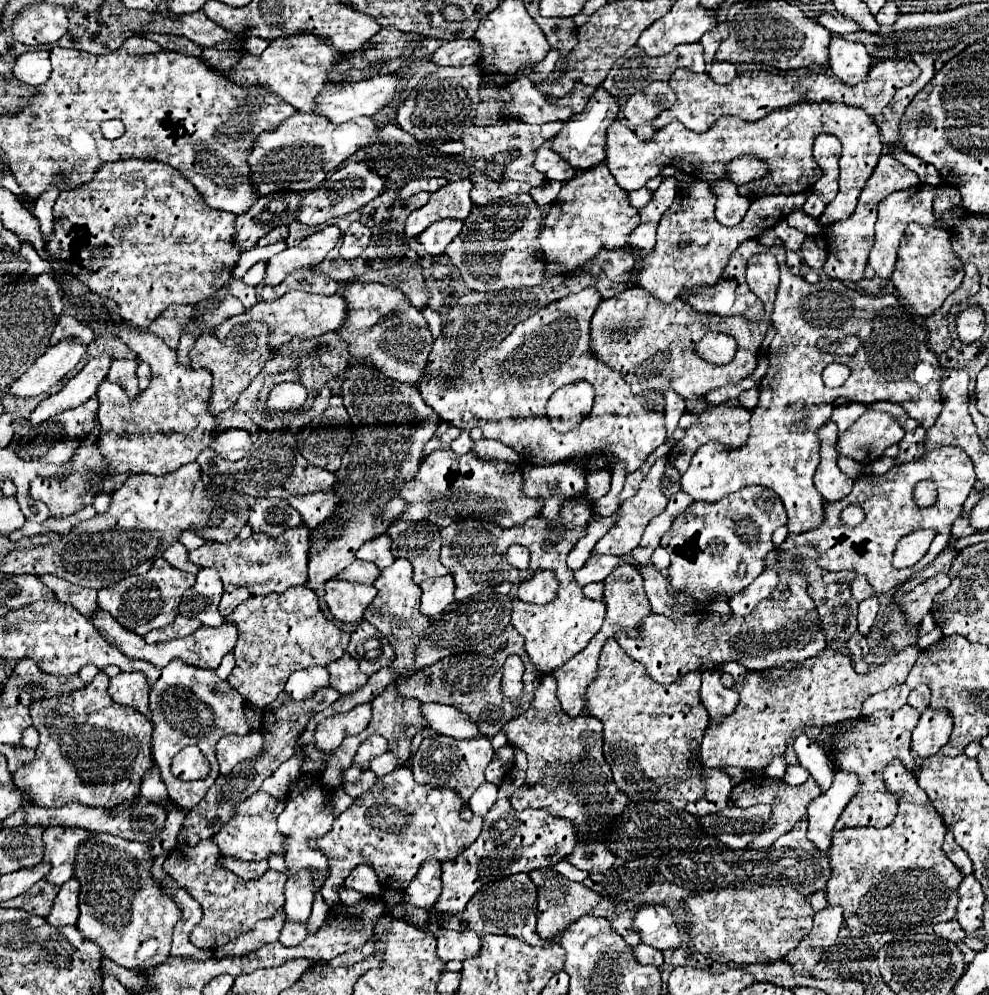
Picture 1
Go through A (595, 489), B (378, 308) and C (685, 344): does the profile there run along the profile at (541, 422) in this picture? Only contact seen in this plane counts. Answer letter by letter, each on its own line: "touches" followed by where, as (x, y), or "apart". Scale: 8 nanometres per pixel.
A: touches (598, 471)
B: touches (419, 377)
C: touches (610, 366)

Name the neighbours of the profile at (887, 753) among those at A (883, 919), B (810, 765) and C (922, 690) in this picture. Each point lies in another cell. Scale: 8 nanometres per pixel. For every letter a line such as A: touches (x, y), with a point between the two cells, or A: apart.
A: touches (889, 790)
B: touches (829, 758)
C: touches (913, 706)

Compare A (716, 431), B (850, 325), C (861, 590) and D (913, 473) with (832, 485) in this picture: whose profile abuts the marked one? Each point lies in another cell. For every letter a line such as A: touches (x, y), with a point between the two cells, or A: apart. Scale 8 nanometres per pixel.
A: apart
B: touches (818, 463)
C: apart
D: touches (844, 496)

